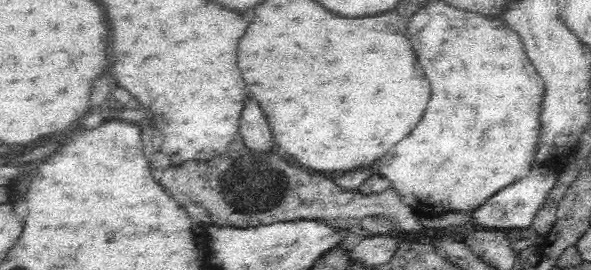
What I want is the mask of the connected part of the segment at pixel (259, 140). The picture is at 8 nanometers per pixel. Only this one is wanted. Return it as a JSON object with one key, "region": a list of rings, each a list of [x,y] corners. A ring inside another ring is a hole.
{"region":[[[252,95],[244,99],[244,109],[240,113],[240,133],[244,137],[246,147],[258,151],[270,149],[270,129]]]}

